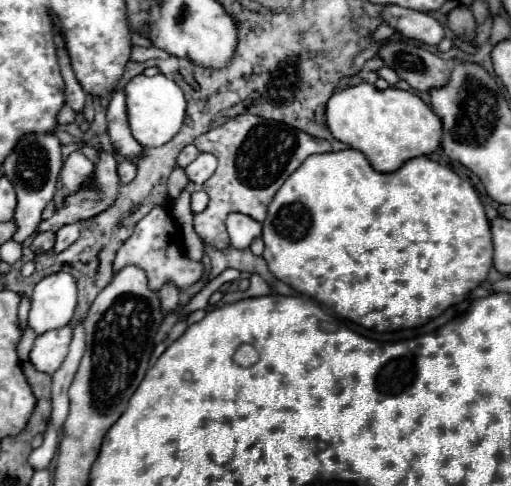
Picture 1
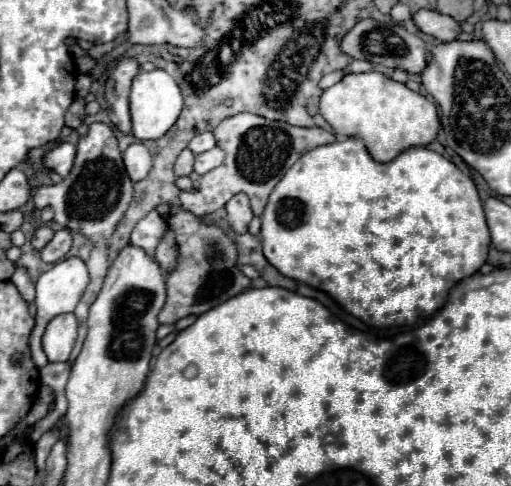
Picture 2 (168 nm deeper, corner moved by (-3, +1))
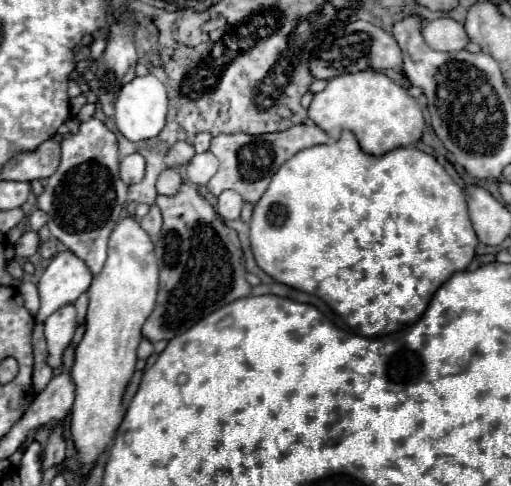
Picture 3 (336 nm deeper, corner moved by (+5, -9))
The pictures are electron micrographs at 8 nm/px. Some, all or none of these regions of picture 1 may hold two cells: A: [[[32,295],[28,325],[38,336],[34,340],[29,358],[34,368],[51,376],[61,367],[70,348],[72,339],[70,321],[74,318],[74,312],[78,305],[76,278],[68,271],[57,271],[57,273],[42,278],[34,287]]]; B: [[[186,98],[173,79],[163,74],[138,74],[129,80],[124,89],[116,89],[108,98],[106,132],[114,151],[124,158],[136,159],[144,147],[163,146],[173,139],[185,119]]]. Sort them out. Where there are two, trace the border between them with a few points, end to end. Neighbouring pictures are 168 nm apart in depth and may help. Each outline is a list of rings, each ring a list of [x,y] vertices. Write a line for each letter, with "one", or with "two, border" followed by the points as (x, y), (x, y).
A: two, border (69, 325), (61, 325), (37, 334)
B: two, border (124, 89), (127, 122), (130, 132), (143, 147)

